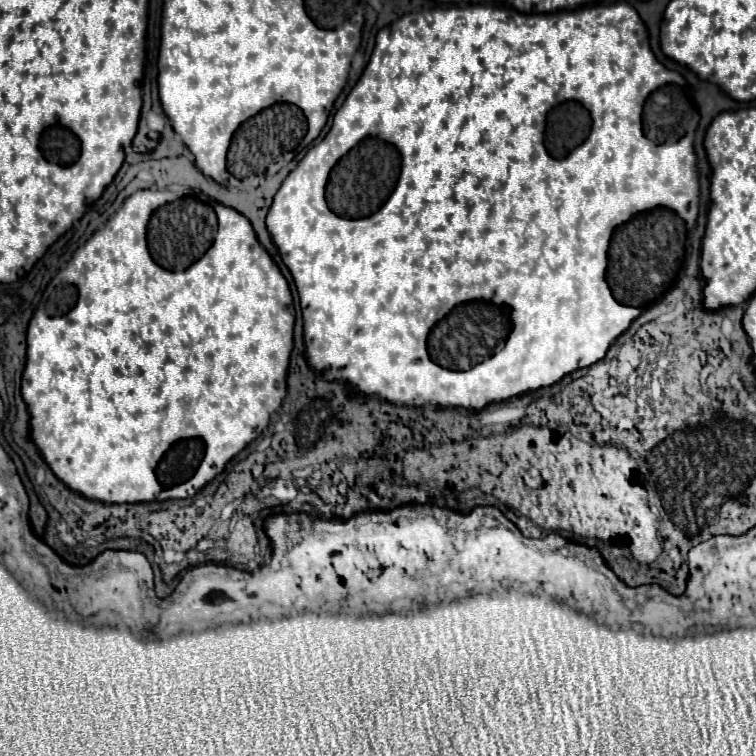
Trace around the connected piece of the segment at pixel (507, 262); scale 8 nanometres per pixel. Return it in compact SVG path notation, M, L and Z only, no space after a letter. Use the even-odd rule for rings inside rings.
M610 1L610 3L590 3L590 5L584 5L584 7L578 7L578 9L576 9L576 11L552 11L552 13L534 13L534 15L524 15L524 13L518 13L518 11L516 11L516 9L512 9L512 7L506 7L506 5L500 5L500 7L498 7L498 5L482 5L482 3L480 3L480 5L466 5L466 7L460 7L460 5L454 5L454 7L438 7L438 9L426 9L426 11L418 11L418 13L408 13L408 15L404 15L404 17L402 17L402 19L398 19L398 21L394 21L394 23L392 23L392 25L388 25L388 27L384 27L384 29L380 29L380 33L378 33L378 37L376 37L376 47L374 47L374 51L372 51L372 57L370 57L370 61L368 61L368 65L366 65L366 69L364 69L364 73L362 73L362 77L360 77L360 79L358 79L358 83L356 83L356 85L354 85L354 89L352 89L352 91L350 91L350 95L348 95L348 99L346 99L346 101L344 101L344 105L342 105L342 107L340 107L340 109L338 109L338 111L336 111L336 115L334 115L334 121L332 121L332 131L328 131L328 135L326 135L326 137L324 137L324 139L322 139L322 141L320 141L320 143L318 143L318 145L314 145L314 147L311 147L311 148L310 148L310 149L309 149L309 150L308 150L308 153L306 153L306 155L304 155L304 159L302 159L302 161L300 161L300 163L298 163L298 165L296 165L296 169L294 169L294 171L292 171L292 173L290 173L290 175L288 175L288 177L286 177L286 179L284 179L284 183L282 183L282 187L280 187L280 189L278 189L278 193L276 193L276 197L274 197L274 203L272 203L272 207L270 207L270 211L268 211L268 217L266 217L266 225L268 225L268 231L270 231L270 235L272 235L272 241L274 241L274 243L276 243L276 245L278 245L278 251L280 251L280 255L282 255L282 259L284 259L284 263L286 263L286 267L288 267L288 269L290 269L290 273L292 273L292 271L294 271L294 283L296 283L296 289L298 289L298 297L300 297L300 307L302 307L302 315L304 315L304 343L306 343L306 357L310 357L310 365L314 365L314 369L318 369L318 371L320 371L320 373L322 373L322 377L342 377L342 379L346 379L346 381L350 381L350 385L354 385L354 389L358 389L358 393L370 393L370 395L372 395L372 393L376 393L376 395L378 395L378 397L386 397L386 401L394 401L394 403L402 403L402 405L424 405L424 403L432 403L432 405L442 405L442 407L466 407L466 409L484 409L484 407L486 407L486 405L488 405L488 403L496 403L496 401L506 401L506 399L510 399L510 397L518 397L518 395L524 395L524 393L526 393L526 391L534 391L534 389L540 389L540 387L548 387L548 385L554 385L554 383L558 383L558 381L560 381L560 379L562 379L562 377L564 377L564 375L568 375L568 373L572 373L572 371L576 371L576 369L582 369L582 367L588 367L588 365L594 365L594 363L596 363L596 361L600 361L600 359L602 359L602 357L604 357L604 355L606 355L606 351L608 351L608 347L610 347L610 343L612 343L612 341L614 341L614 339L616 339L616 337L618 337L618 335L620 335L620 333L624 333L624 331L626 331L626 329L628 329L628 325L630 325L630 323L632 323L632 321L634 321L634 319L636 319L636 315L638 315L638 313L642 313L642 307L626 307L626 305L622 305L622 303L616 303L616 299L614 299L614 297L612 297L612 291L610 291L610 287L608 287L608 283L606 283L606 267L608 267L608 271L610 271L610 275L612 275L612 277L610 277L610 279L612 279L612 281L614 281L614 283L620 283L620 281L622 281L622 283L624 283L624 281L626 281L626 279L628 279L628 275L630 275L630 273L628 273L628 271L632 271L632 269L634 269L634 267L640 267L640 265L642 265L642 263L644 263L644 259L646 259L646 257L650 257L650 247L652 247L652 245L658 245L658 247L672 247L672 253L674 253L674 261L684 261L684 243L686 243L686 225L688 225L688 227L694 227L694 225L690 225L690 223L694 223L694 219L698 219L698 201L700 201L700 181L698 181L698 167L696 167L696 153L694 153L694 135L682 135L682 137L678 137L678 141L672 141L672 143L670 143L670 145L666 145L666 143L668 143L668 137L670 137L670 135L678 135L678 133L690 133L690 125L696 125L696 105L698 105L698 115L700 115L700 119L702 119L702 117L704 117L704 115L706 115L706 121L708 121L708 119L710 119L710 117L714 117L714 115L716 115L716 113L720 113L720 111L726 111L726 109L736 109L736 107L738 107L738 103L736 103L736 101L734 101L734 99L730 99L730 97L728 97L728 95L726 95L726 93L724 93L724 91L722 91L722 89L720 89L720 87L718 87L718 85L712 85L712 83L708 83L708 81L706 81L706 83L704 83L704 81L700 81L700 79L698 79L698 77L696 77L696 75L692 75L692 73L690 73L690 71L684 71L684 73L682 73L682 75L684 75L684 78L683 78L683 77L682 77L682 76L681 76L681 75L680 75L680 74L679 74L679 73L678 73L678 72L676 72L676 71L670 71L670 69L666 69L666 67L664 67L664 65L662 65L662 63L660 63L660 61L658 61L658 59L656 59L656 55L654 55L654 53L652 53L652 49L650 49L650 37L648 37L648 29L646 29L646 25L644 25L644 23L642 23L642 19L640 19L640 17L638 17L638 13L636 13L636 9L634 9L634 7L630 7L630 5L628 5L628 3L626 3L626 1ZM666 84L675 84L675 85L678 85L678 86L684 86L684 93L686 93L686 87L688 87L688 89L690 89L690 105L692 105L692 107L690 107L690 105L686 105L686 113L690 113L690 121L686 121L686 113L682 113L682 101L678 101L678 93L676 93L676 91L674 91L674 89L670 89L670 85L668 85L668 87L662 87L662 86L664 86L664 85L666 85ZM382 131L386 131L386 137L370 137L370 139L380 139L380 141L384 141L384 143L368 143L368 139L364 139L364 143L362 143L362 145L364 145L364 149L350 149L350 145L356 145L356 143L358 143L358 141L362 141L362 137L368 137L368 135L370 135L370 133L382 133ZM342 149L350 149L350 151L348 151L348 153L346 153L346 155L344 155L344 157L342 157L342 159L340 159L340 161L338 161L338 157L340 157L340 155L342 155ZM380 149L390 149L390 167L388 167L388 165L384 165L384 163L382 163L382 165L380 165ZM594 149L606 149L606 153L602 153L602 157L598 157L598 153L594 153ZM376 165L380 165L380 183L378 183L378 185L374 185L374 167L376 167ZM358 205L362 205L362 215L360 215L360 217L356 217L356 219L346 219L346 217L350 217L350 211L358 211Z

